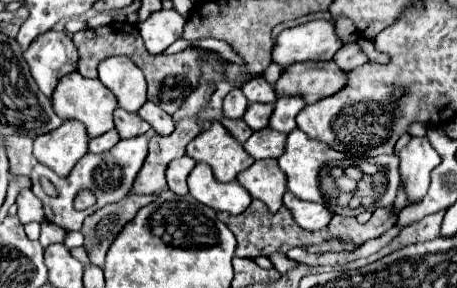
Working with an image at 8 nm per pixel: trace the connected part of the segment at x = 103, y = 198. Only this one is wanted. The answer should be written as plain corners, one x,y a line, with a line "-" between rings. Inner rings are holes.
139,135
139,137
133,137
133,139
123,139
119,141
113,149
105,151
105,153
99,153
99,155
93,155
93,153
87,153
81,157
81,161
77,161
77,165
73,167
73,171
67,175
67,177
57,177
51,169
47,169
45,165
35,165
33,173
31,173
31,181
33,181
33,191
37,197
41,197
43,205
47,207
49,213
45,213
45,217
55,223
55,225
61,225
65,231
79,231
81,225
83,225
83,219
91,213
95,213
97,209
109,205
109,203
117,203
121,201
131,185
133,185
133,179
135,175
139,173
145,157
147,157
147,135
-
41,177
47,177
53,187
57,189
57,195
51,197
51,195
45,195
45,191
41,189
-
79,189
91,189
95,195
97,195
97,203
93,207
89,207
87,211
79,211
79,213
73,213
73,197
77,195

